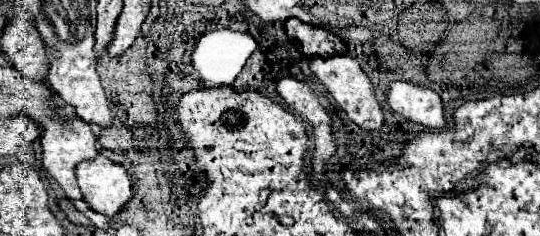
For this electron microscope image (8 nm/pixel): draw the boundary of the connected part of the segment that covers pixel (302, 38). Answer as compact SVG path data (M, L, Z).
M288 19L286 33L306 57L330 57L346 53L346 43L322 27L306 25L298 19Z

